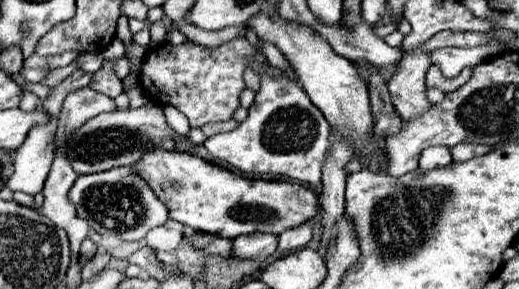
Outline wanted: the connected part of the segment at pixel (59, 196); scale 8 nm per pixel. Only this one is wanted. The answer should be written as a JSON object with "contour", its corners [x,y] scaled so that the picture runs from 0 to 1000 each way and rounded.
{"contour":[[[110,512],[102,574],[94,588],[94,609],[83,651],[87,699],[75,734],[83,734],[106,782],[129,803],[141,886],[152,872],[152,851],[160,824],[168,824],[168,803],[171,803],[168,768],[148,747],[145,713],[129,678],[145,623],[148,623],[148,602],[141,595],[133,547],[118,526],[118,512]]]}

